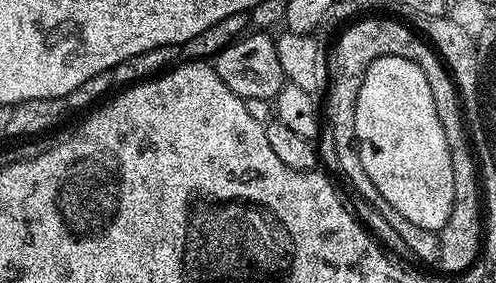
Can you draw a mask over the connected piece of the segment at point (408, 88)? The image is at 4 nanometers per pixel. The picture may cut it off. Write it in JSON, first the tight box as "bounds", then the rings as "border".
{"bounds":[355,56,455,233],"border":[[[384,56],[367,66],[359,86],[359,98],[355,102],[355,134],[363,168],[379,193],[408,221],[423,226],[427,231],[440,233],[447,218],[451,218],[455,178],[451,174],[451,154],[443,134],[443,122],[439,122],[435,98],[431,98],[431,85],[415,62],[398,56]]]}

